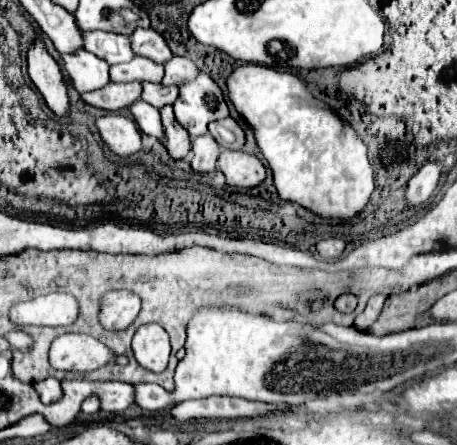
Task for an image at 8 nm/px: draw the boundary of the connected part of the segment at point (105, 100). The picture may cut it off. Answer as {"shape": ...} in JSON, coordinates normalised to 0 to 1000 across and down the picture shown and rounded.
{"shape":[[[241,184],[236,198],[193,207],[193,211],[179,216],[179,225],[193,229],[197,238],[254,252],[254,247],[289,238],[298,225],[306,225],[306,211],[311,211],[311,189],[306,184],[289,184],[289,189]]]}

